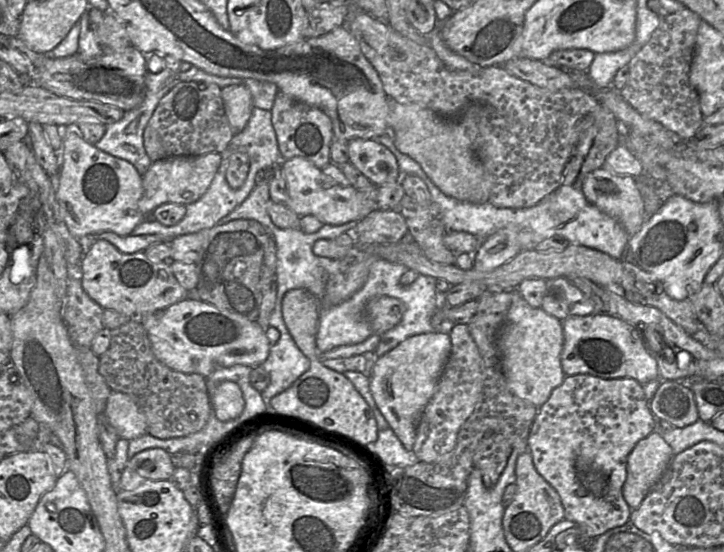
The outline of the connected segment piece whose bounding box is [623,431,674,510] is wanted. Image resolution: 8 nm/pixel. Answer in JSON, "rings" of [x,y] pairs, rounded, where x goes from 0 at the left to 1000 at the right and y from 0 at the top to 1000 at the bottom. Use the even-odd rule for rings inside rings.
{"rings":[[[906,781],[885,795],[866,835],[860,897],[870,920],[881,920],[917,859],[931,826],[930,813]]]}

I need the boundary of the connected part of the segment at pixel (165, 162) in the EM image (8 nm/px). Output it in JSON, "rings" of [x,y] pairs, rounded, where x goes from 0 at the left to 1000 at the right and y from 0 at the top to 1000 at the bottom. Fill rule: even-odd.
{"rings":[[[291,275],[273,283],[243,283],[210,293],[198,317],[198,353],[192,379],[199,389],[209,388],[228,368],[261,371],[276,361],[296,324],[304,297],[305,277]]]}

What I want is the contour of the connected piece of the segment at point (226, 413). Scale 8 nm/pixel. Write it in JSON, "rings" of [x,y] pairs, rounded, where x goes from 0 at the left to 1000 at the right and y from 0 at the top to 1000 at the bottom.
{"rings":[[[322,690],[301,694],[290,714],[290,728],[293,746],[305,764],[329,757],[338,737],[334,707]]]}

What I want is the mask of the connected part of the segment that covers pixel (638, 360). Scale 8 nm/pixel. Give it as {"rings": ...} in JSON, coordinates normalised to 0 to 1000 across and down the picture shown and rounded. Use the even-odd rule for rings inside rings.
{"rings":[[[841,569],[790,572],[776,582],[776,670],[782,681],[815,678],[833,687],[874,685],[890,697],[912,688],[906,649],[894,634],[883,596]]]}

